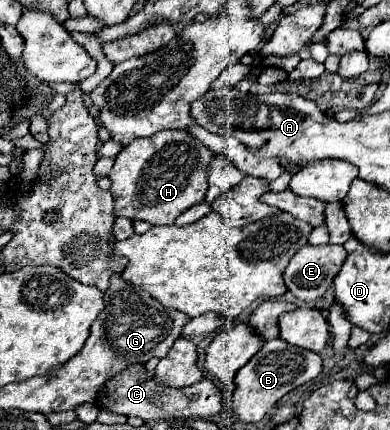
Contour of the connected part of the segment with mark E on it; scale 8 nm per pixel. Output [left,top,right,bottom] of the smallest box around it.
[284,245,346,301]

